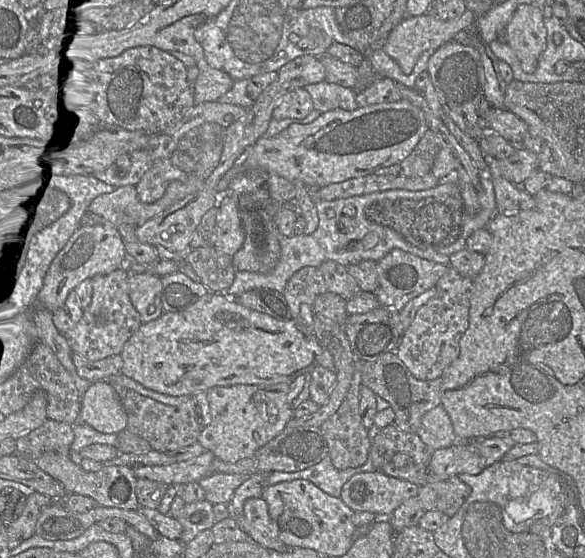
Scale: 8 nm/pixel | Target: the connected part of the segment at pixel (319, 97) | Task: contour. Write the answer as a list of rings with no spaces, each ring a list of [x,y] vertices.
[[[325,80],[306,85],[304,88],[313,100],[314,109],[321,113],[338,108],[346,111],[352,111],[358,108],[356,103],[357,93],[353,88],[329,83]]]

